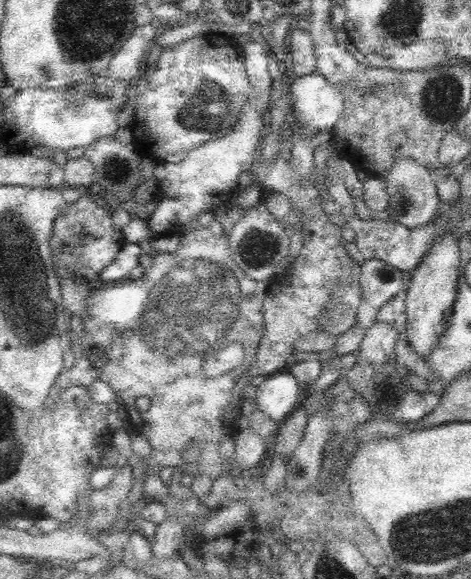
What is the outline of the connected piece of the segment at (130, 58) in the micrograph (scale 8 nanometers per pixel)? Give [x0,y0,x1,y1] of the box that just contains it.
[106,23,159,83]

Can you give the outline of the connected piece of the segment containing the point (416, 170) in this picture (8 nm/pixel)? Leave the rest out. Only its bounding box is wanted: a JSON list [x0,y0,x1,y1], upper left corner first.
[383,158,444,229]

